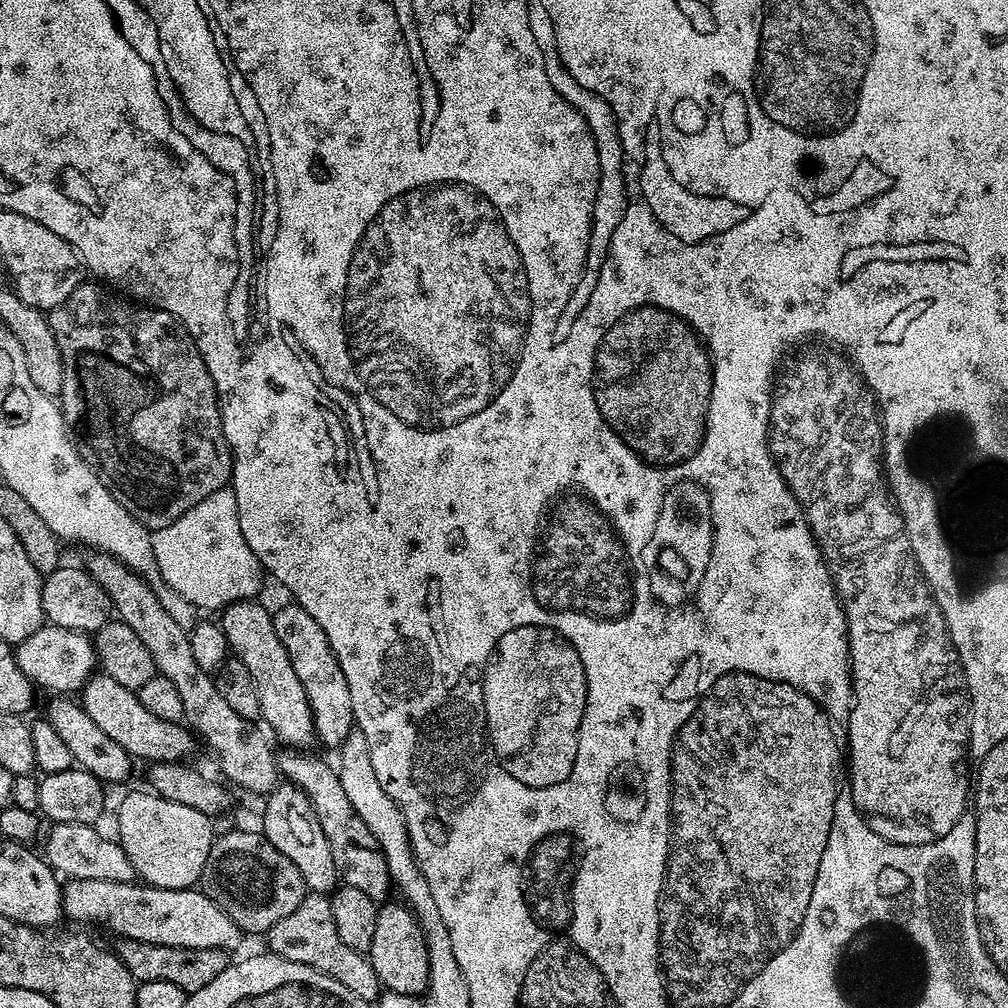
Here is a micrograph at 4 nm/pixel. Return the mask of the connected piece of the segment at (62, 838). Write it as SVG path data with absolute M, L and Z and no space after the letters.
M53 823L49 828L42 855L61 877L68 880L109 880L126 883L137 879L138 875L123 846L115 839L103 837L93 825Z

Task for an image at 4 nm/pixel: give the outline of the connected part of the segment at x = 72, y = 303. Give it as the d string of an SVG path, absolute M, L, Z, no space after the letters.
M82 282L74 290L74 294L70 294L70 298L66 298L64 304L47 313L48 324L52 327L52 333L58 342L64 362L64 386L58 397L60 411L64 413L64 423L68 425L74 433L75 439L83 445L86 452L86 447L88 447L87 455L94 461L100 479L112 492L113 498L150 530L170 526L170 522L182 518L182 514L186 514L186 510L198 506L198 502L202 502L202 498L210 498L210 494L229 487L232 478L232 449L228 447L222 430L220 401L216 395L216 384L212 380L210 370L206 366L198 346L180 321L175 320L172 315L160 308L133 302L99 283L96 284Z

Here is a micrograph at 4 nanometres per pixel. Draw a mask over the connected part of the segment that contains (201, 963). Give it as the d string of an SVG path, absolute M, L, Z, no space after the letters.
M119 937L115 942L116 955L137 982L174 982L174 986L189 994L202 990L202 986L210 986L210 982L214 982L214 978L218 978L218 974L222 974L222 970L226 970L230 963L229 953L218 948L186 949L160 946L125 937Z

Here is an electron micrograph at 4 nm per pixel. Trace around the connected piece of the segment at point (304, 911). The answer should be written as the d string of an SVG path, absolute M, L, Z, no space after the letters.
M325 893L305 894L298 910L294 910L294 914L286 914L286 918L274 922L274 926L268 928L266 939L268 939L267 951L271 955L281 956L290 962L302 962L334 978L334 982L342 982L342 986L358 994L358 998L369 1002L379 1001L382 985L378 974L374 974L374 966L365 953L350 950L350 946L342 942L342 937L338 934L338 926L334 926L331 899Z

